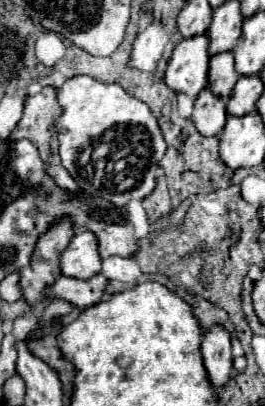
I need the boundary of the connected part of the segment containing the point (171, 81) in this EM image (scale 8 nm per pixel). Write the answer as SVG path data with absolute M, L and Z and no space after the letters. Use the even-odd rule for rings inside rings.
M205 34L181 40L169 66L165 70L165 82L175 92L185 92L195 98L207 86L209 70L209 38Z

